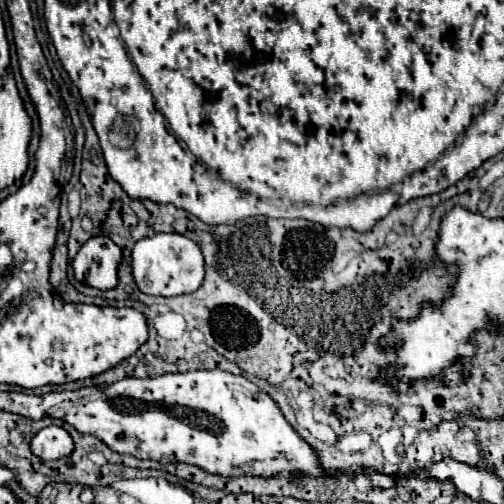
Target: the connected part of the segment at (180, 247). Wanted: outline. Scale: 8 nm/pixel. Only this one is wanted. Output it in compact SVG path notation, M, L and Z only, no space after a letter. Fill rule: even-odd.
M173 232L173 234L155 234L153 238L143 238L135 242L131 250L131 274L137 288L143 294L153 296L179 296L193 292L201 286L205 272L203 272L203 254L199 246Z

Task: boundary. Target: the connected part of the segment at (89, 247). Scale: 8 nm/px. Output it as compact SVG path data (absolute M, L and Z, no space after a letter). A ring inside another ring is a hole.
M93 236L87 240L73 258L73 274L79 282L99 290L111 290L117 286L117 264L121 262L121 250L107 236Z

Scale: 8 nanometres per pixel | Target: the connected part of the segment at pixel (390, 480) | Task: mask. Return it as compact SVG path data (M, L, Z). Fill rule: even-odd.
M369 472L367 474L373 488L389 488L389 486L395 486L395 476L385 476L385 474L379 474L379 472Z

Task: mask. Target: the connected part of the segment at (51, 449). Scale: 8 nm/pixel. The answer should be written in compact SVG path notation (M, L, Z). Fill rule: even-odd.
M47 426L31 438L29 446L41 460L59 460L73 452L73 438L61 426Z

